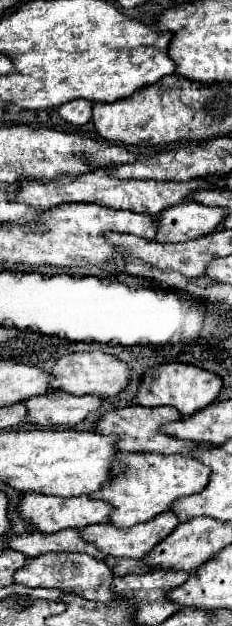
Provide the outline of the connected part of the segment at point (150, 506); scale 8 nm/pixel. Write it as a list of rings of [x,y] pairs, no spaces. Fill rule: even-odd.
[[[118,450],[110,470],[110,484],[104,484],[100,490],[90,494],[96,500],[110,502],[114,512],[110,512],[110,524],[114,526],[134,526],[146,522],[160,512],[170,510],[172,502],[202,492],[208,484],[210,468],[190,456],[164,456],[164,454],[146,454],[146,452],[124,452]]]

